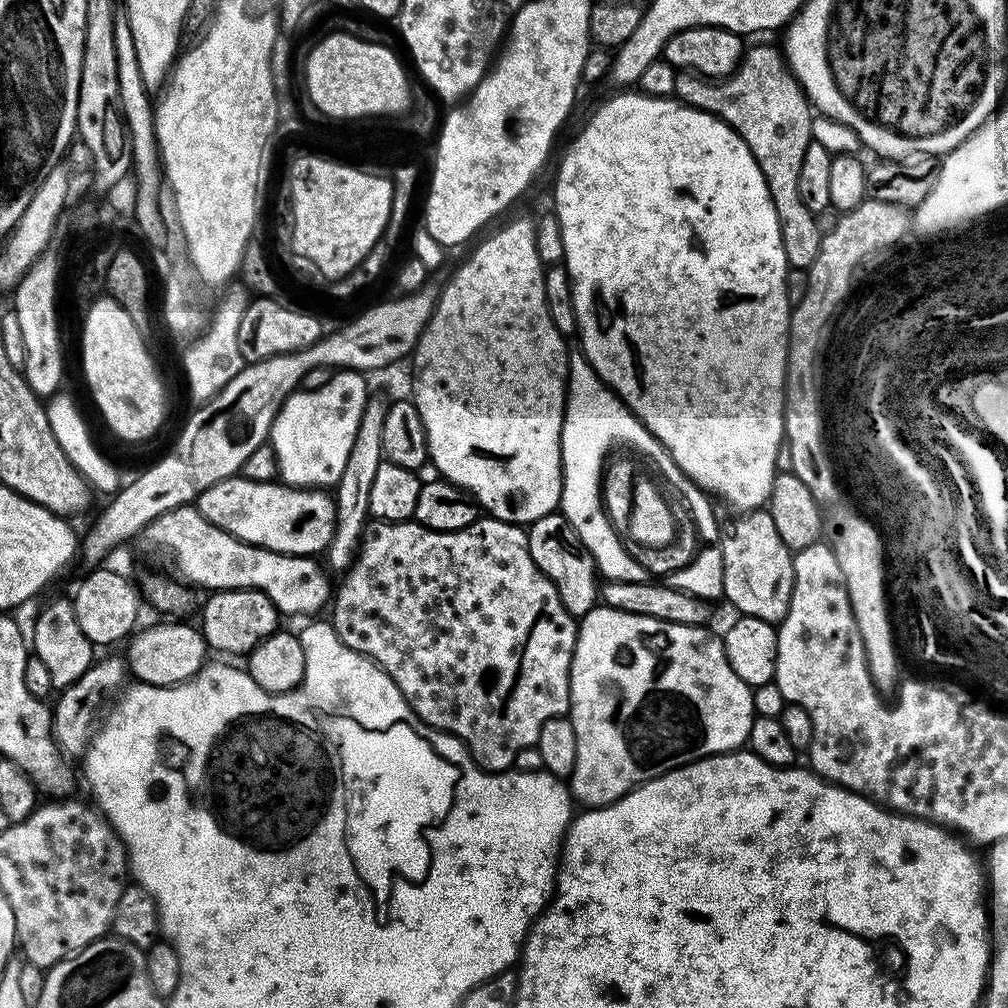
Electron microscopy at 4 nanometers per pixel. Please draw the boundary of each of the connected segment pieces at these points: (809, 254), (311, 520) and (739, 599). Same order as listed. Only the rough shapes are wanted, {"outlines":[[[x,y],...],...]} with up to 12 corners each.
{"outlines":[[[751,45],[723,78],[677,71],[675,99],[717,116],[766,178],[788,263],[822,228],[798,194],[814,109],[783,51]],[[244,475],[194,501],[214,526],[287,556],[323,553],[336,502]],[[766,510],[720,528],[723,599],[779,625],[793,549]]]}

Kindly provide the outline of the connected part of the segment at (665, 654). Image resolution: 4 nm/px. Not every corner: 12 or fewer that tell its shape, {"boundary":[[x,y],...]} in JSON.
{"boundary":[[607,606],[570,666],[570,792],[603,808],[747,745],[723,639]]}

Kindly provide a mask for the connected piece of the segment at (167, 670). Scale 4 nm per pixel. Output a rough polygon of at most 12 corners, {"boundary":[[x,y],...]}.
{"boundary":[[188,622],[141,627],[127,671],[168,688],[206,663],[204,633]]}

